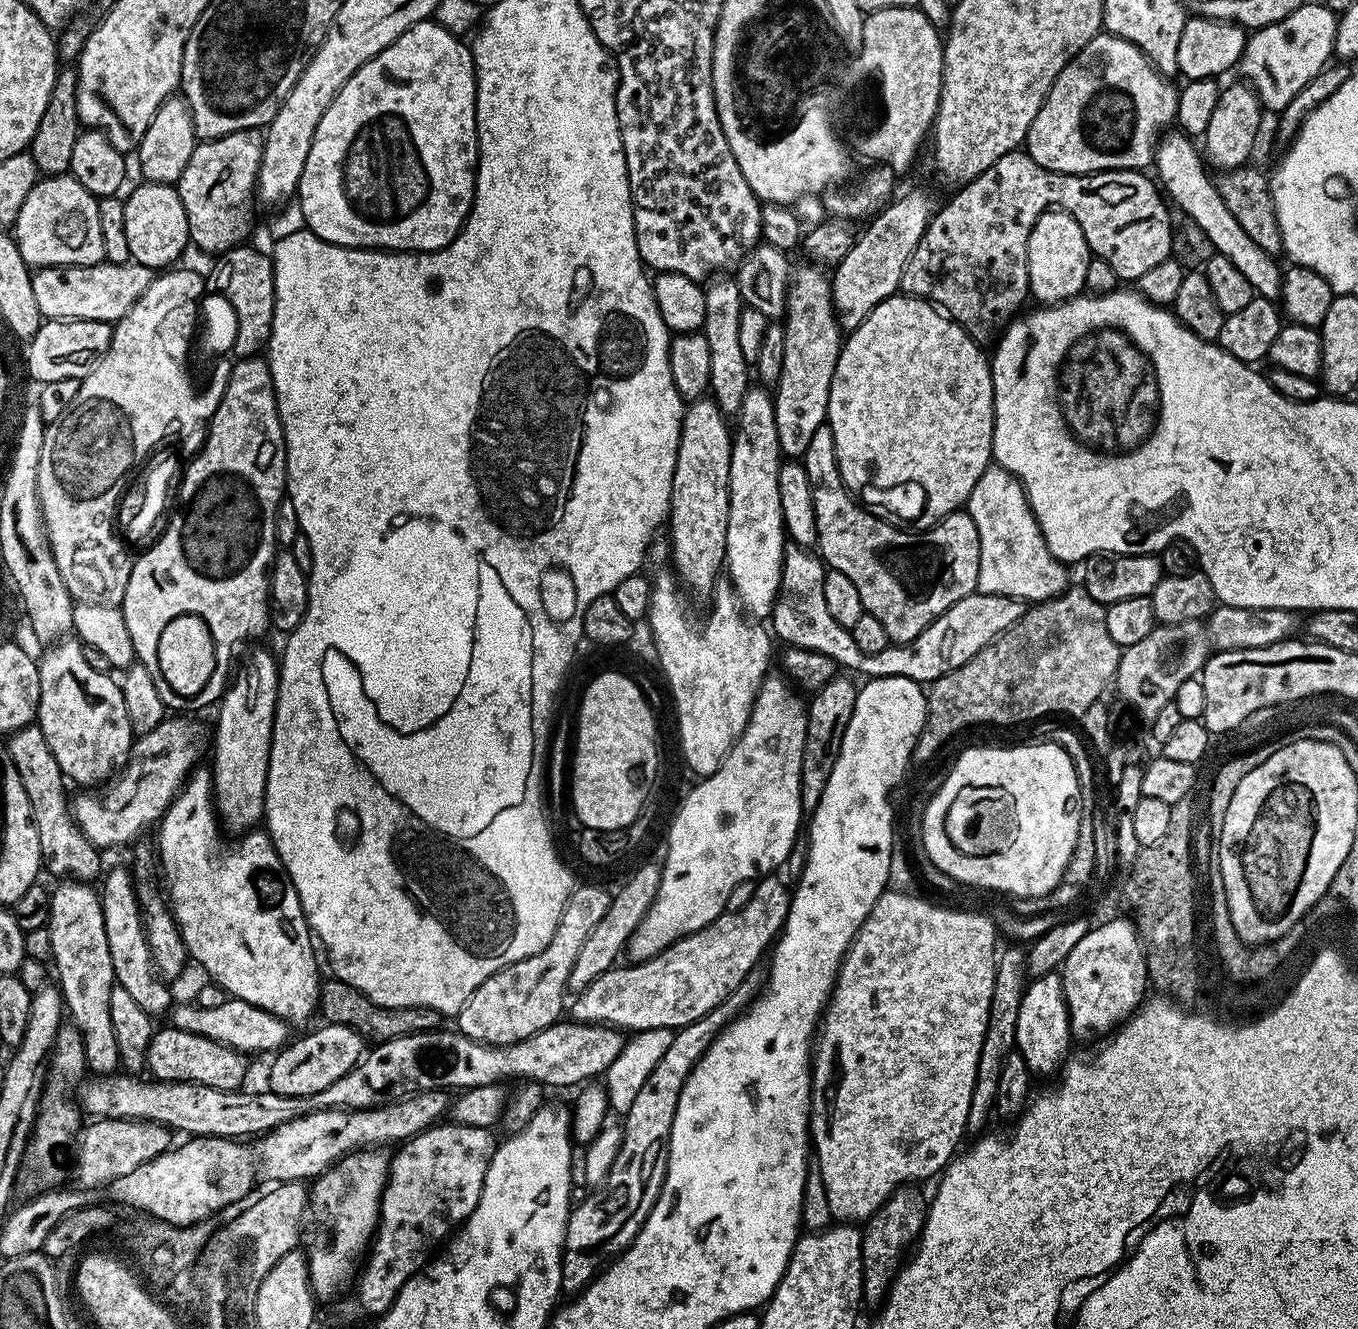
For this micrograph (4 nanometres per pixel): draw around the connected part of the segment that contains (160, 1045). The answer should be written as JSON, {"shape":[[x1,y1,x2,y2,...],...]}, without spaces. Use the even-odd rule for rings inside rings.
{"shape":[[171,1026,157,1027,152,1033,147,1051,146,1068,160,1082,190,1082,210,1086,214,1090,235,1092,241,1087,248,1072,249,1057,235,1052,225,1044,214,1042,202,1034,190,1034]]}

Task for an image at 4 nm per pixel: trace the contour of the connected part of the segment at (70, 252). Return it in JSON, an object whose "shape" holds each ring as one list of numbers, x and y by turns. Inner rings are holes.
{"shape":[[71,174,44,176,36,181,34,190,30,190,30,194,26,194,26,202,22,202,22,210,18,210,14,235,22,258,33,269,98,264,104,260,102,222,97,197,91,196,86,186,82,186,82,182,75,180]]}

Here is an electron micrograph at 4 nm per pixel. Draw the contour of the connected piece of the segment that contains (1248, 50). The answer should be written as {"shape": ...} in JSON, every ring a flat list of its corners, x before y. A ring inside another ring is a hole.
{"shape":[[1301,3,1299,8,1286,18,1264,28,1255,29,1247,37,1244,54,1240,58,1238,72,1243,79,1256,89,1260,103,1272,114,1278,114,1333,59,1334,38,1336,37,1337,13,1328,9,1327,3]]}

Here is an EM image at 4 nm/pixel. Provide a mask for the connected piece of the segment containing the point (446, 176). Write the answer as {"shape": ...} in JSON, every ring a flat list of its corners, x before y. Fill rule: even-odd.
{"shape":[[429,18,421,24,415,24,406,34,402,34,386,50,366,61,342,86,342,90,330,102,318,130,314,130,314,142,310,154,306,154,306,166,302,170,298,201,300,212,304,215,307,231,314,233,319,240,331,244,340,244,343,248,367,248,369,250,407,250,409,252,437,252,446,248,460,233,468,211,472,208,472,199,476,193,476,67,472,61,472,50,463,39,450,34,435,19]]}

